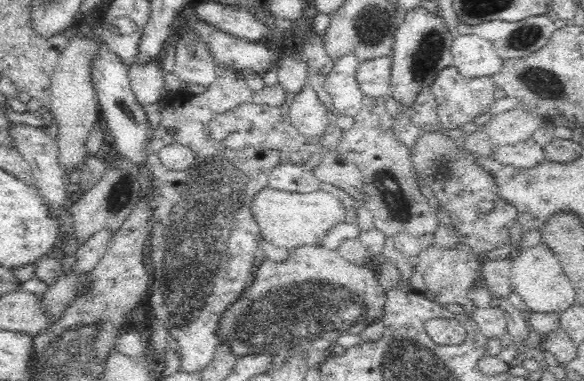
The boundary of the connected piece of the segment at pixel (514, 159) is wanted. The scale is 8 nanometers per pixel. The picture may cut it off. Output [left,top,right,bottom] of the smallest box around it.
[492,140,545,169]

